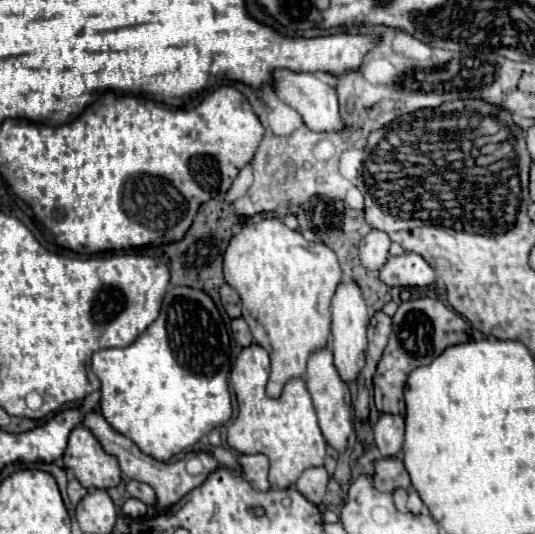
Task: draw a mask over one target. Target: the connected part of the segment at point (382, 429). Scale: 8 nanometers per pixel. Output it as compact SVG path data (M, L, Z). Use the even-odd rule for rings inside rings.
M395 414L379 416L379 420L373 428L373 438L375 438L375 444L381 452L381 456L395 456L401 450L403 432L405 432L403 416L395 416Z

